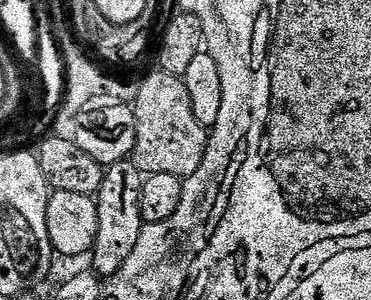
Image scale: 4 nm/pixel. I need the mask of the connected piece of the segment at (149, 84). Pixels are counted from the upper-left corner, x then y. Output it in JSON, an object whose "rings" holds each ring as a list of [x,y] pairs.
{"rings":[[[163,71],[155,72],[138,85],[134,102],[136,142],[130,160],[141,174],[161,173],[187,179],[198,171],[206,155],[210,133],[194,116],[194,110],[190,108],[190,94],[183,80]]]}

